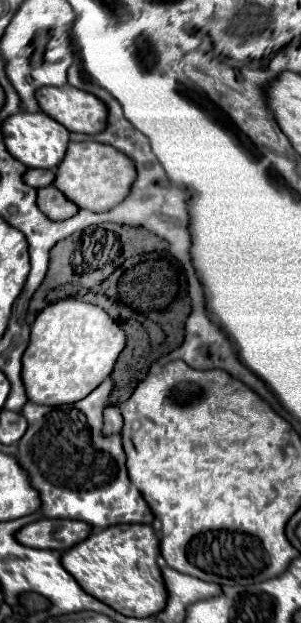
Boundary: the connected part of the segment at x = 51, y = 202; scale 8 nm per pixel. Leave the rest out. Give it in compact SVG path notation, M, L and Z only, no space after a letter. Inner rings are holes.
M53 185L37 191L37 207L53 221L69 219L79 211L77 205L71 203L67 197L63 197L63 193L57 191Z

